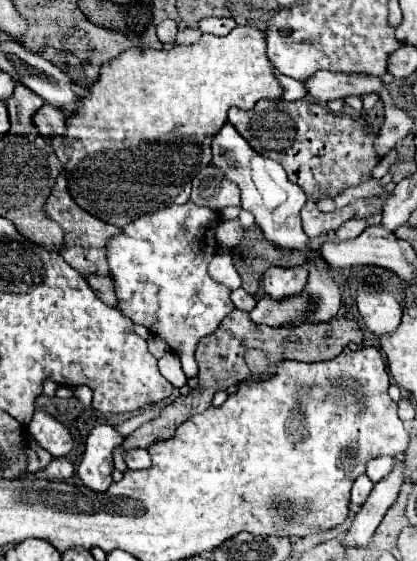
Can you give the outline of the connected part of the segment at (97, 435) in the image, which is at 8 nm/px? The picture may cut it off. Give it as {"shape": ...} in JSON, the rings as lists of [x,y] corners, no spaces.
{"shape":[[[102,423],[96,425],[88,439],[86,439],[86,451],[84,459],[78,465],[78,475],[82,483],[94,491],[106,491],[112,483],[112,451],[122,445],[124,437],[114,425]]]}

